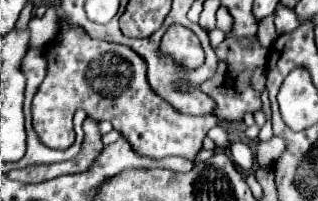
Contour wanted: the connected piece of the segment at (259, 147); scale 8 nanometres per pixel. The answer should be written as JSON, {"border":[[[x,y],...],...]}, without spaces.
{"border":[[[273,137],[267,143],[257,141],[253,149],[255,149],[255,155],[257,155],[257,163],[261,167],[269,167],[269,163],[273,163],[273,159],[283,155],[283,151],[287,149],[287,141],[281,139],[281,137]]]}

